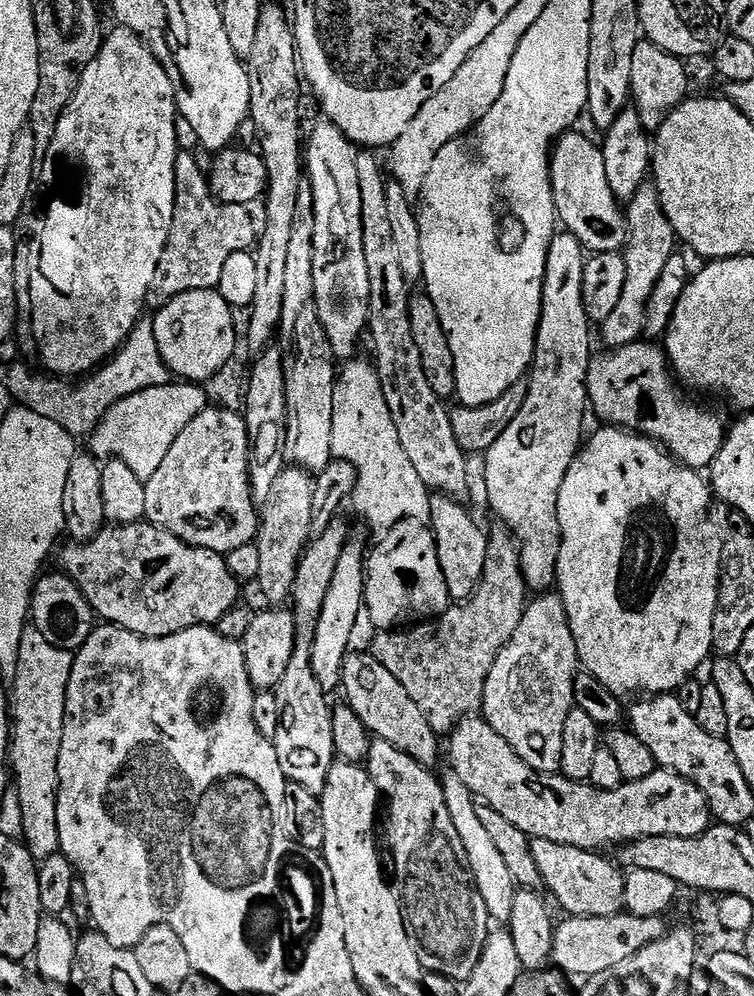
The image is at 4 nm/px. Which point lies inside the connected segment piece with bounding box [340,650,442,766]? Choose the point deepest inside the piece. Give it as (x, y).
(381, 702)

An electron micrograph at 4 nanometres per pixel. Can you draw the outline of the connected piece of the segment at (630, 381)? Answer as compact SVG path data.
M637 342L630 346L622 346L621 348L613 348L603 353L593 355L592 361L588 363L588 403L593 413L597 412L601 416L605 425L613 428L622 428L625 430L635 430L639 435L646 436L650 440L659 442L667 451L672 453L675 460L687 466L687 468L695 468L697 470L711 469L714 458L718 454L718 450L722 450L724 445L724 437L726 435L726 423L724 424L724 416L720 412L715 412L712 408L699 408L692 400L687 400L683 396L685 393L678 387L677 381L674 379L674 373L669 365L668 357L661 345L656 342Z

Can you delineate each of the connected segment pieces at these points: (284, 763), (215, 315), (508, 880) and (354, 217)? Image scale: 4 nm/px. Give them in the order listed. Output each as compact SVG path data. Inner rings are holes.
M337 518L322 530L309 543L304 557L294 578L290 611L296 618L296 642L294 654L282 682L274 689L280 707L280 725L274 738L278 762L282 766L282 774L289 782L298 786L306 786L306 790L321 793L326 786L326 778L338 757L334 746L334 726L332 725L333 705L328 705L329 693L318 686L318 678L314 678L312 665L312 643L318 630L318 620L322 614L322 606L326 602L326 594L330 590L330 581L334 578L334 569L338 566L338 558L342 558L342 550L350 535L350 527L343 518Z
M211 288L210 290L190 290L186 294L178 294L152 316L158 349L173 377L184 382L207 382L222 370L227 359L234 354L235 324L232 310L232 305L226 302L226 298L222 298L220 291Z
M447 767L443 774L440 774L440 781L443 786L443 797L446 798L447 809L466 848L468 865L471 867L476 888L482 894L483 901L486 902L488 915L495 921L497 919L497 923L506 924L513 914L514 898L518 891L518 885L513 875L510 874L502 854L498 851L498 846L491 839L487 829L483 827L483 823L478 817L477 801L472 791L466 786L466 782L463 782L458 772L451 767Z
M320 118L320 121L313 126L312 133L309 136L307 133L306 136L306 179L312 183L314 194L314 302L318 310L318 318L326 330L326 338L332 347L333 357L340 362L351 361L357 355L356 343L359 342L360 335L365 335L370 314L370 270L366 268L366 246L362 240L362 190L358 186L357 151L357 145L348 140L346 134L342 134L342 130L338 130L335 122L327 118Z

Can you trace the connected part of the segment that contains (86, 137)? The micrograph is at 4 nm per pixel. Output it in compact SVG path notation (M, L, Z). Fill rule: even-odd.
M120 26L115 30L117 32L109 31L105 35L104 44L98 50L94 62L86 66L78 82L78 90L74 98L70 98L70 106L66 106L58 122L58 130L54 130L54 138L47 152L43 153L42 163L38 168L38 196L44 199L44 217L40 220L40 233L36 236L36 244L34 243L30 270L31 326L34 344L40 347L40 356L44 359L43 367L60 378L83 377L100 368L123 347L145 311L148 293L154 282L154 270L158 270L158 262L162 262L162 250L166 250L166 242L170 238L170 222L174 222L174 166L176 156L181 152L175 138L175 122L178 117L176 91L170 82L170 74L166 74L162 62L158 62L148 45L129 28Z

